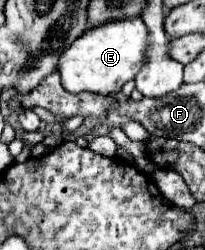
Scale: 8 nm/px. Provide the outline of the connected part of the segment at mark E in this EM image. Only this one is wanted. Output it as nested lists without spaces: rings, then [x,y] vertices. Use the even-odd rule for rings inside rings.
[[[140,17],[106,21],[98,27],[86,29],[86,33],[82,33],[82,37],[78,37],[58,59],[56,71],[60,73],[62,87],[70,93],[82,93],[82,91],[90,91],[96,95],[118,93],[122,85],[134,79],[140,67],[144,65],[146,39],[148,39],[148,29]]]

